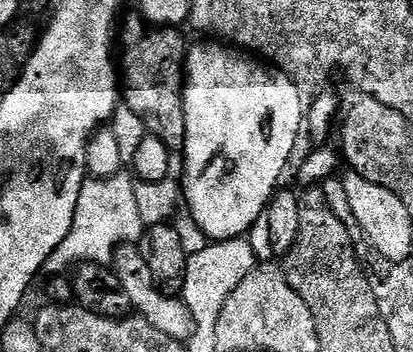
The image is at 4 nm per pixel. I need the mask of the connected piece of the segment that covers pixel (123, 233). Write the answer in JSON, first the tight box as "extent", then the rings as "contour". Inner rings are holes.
{"extent":[45,173,146,273],"contour":[[[118,173],[106,179],[86,178],[79,193],[79,205],[75,205],[71,233],[67,233],[63,245],[59,245],[59,249],[55,249],[53,256],[45,262],[46,272],[65,273],[78,263],[112,264],[113,253],[122,243],[136,244],[140,240],[146,225],[135,206],[134,180],[126,175]]]}

